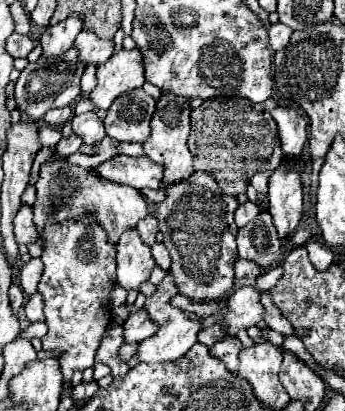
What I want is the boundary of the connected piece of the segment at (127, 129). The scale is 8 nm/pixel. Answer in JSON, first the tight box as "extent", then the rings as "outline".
{"extent":[104,89,156,143],"outline":[[[132,89],[122,93],[104,119],[108,137],[128,143],[144,143],[150,137],[150,117],[156,109],[156,101],[144,93],[144,89]]]}

